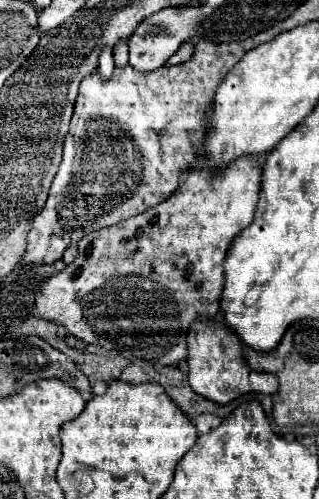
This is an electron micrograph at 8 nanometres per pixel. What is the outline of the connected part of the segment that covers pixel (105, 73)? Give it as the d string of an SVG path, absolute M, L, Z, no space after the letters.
M104 48L102 54L100 54L98 72L100 72L100 76L102 76L104 80L112 76L112 72L114 72L114 60L112 60L112 50L110 50L110 48Z

